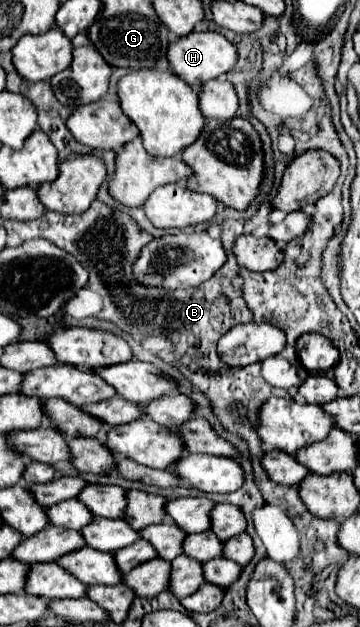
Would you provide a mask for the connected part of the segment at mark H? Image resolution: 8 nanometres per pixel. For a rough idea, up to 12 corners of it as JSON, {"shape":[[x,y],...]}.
{"shape":[[217,31],[185,35],[167,51],[191,87],[235,67],[237,49]]}

